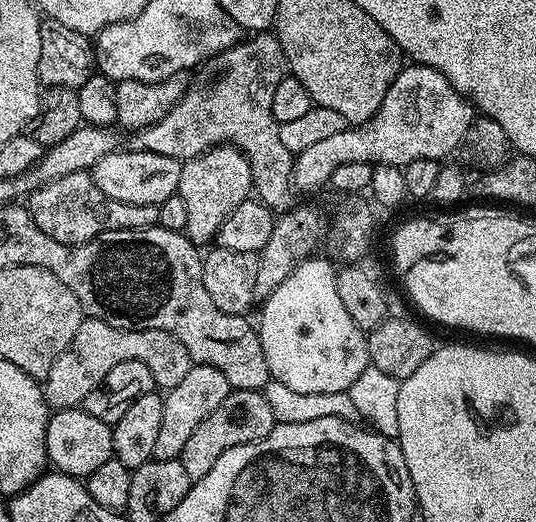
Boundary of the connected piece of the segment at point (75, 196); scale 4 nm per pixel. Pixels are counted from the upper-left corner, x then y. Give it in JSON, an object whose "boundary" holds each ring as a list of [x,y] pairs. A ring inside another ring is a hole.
{"boundary":[[[88,170],[62,174],[62,178],[54,178],[39,188],[31,189],[26,207],[42,234],[50,234],[54,242],[71,245],[85,244],[87,240],[110,230],[155,228],[160,222],[157,205],[118,202],[118,198],[102,194]]]}

